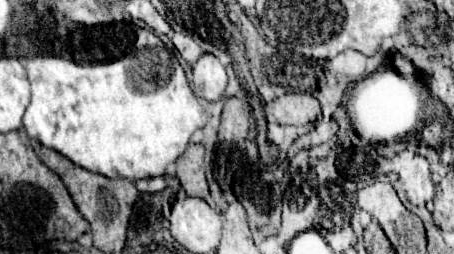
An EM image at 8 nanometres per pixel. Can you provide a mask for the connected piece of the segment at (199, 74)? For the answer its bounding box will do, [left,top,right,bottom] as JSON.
[193,54,227,100]

